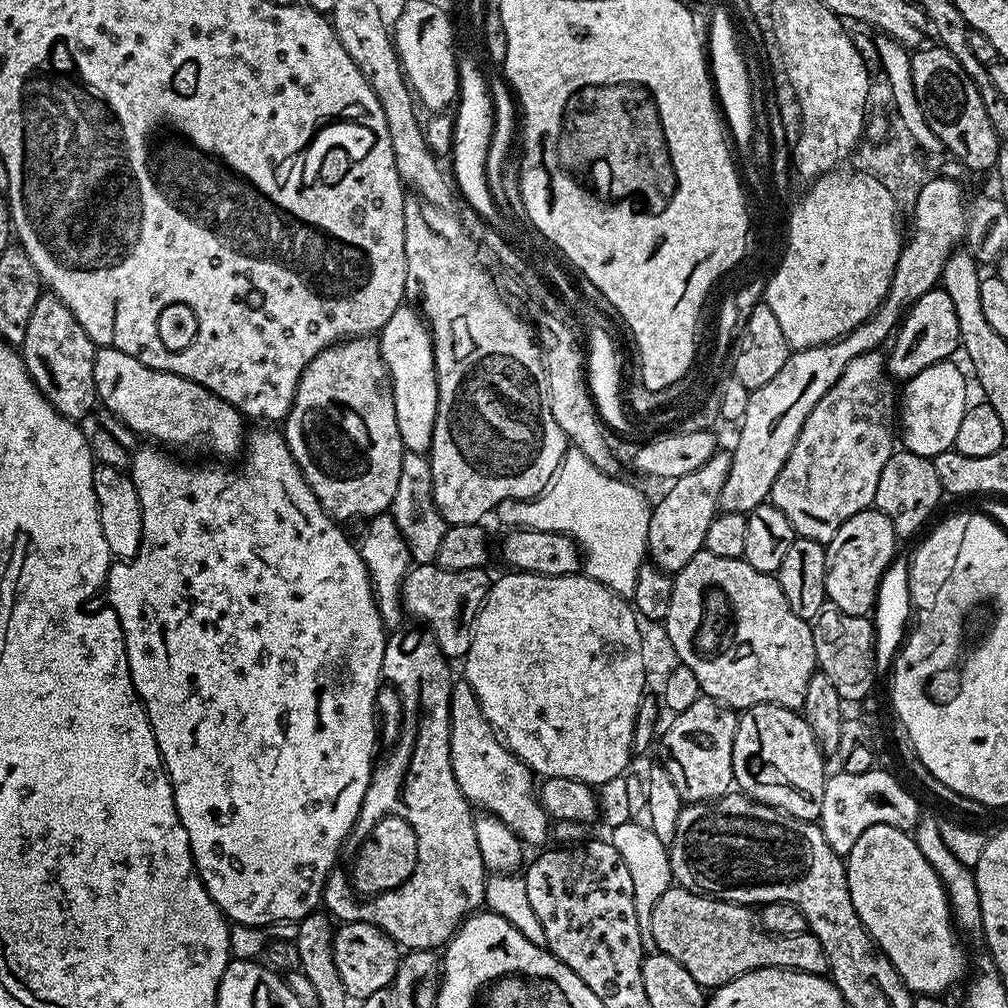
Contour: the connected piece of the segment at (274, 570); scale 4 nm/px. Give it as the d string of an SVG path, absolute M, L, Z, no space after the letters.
M260 427L264 428L260 428L257 432L252 432L249 435L247 433L246 455L243 457L243 460L245 459L244 472L231 472L228 468L195 468L192 464L179 464L171 456L171 454L173 455L171 451L160 446L148 446L152 448L140 446L131 453L130 475L141 502L141 545L138 546L134 557L125 559L123 562L113 563L112 567L109 568L106 581L106 593L108 592L106 604L107 607L114 609L118 614L118 622L124 631L124 645L128 655L130 678L136 687L136 695L139 696L141 704L148 712L150 726L154 730L154 738L158 742L160 757L164 759L164 769L168 772L169 782L172 783L174 806L178 810L178 818L186 830L186 838L190 842L192 860L196 863L196 873L202 878L212 901L224 911L225 916L232 924L271 926L285 922L302 921L310 913L321 907L324 885L328 882L329 874L337 867L336 859L342 856L344 839L350 834L358 814L362 810L362 798L366 798L366 790L370 786L374 771L372 759L376 756L376 691L379 690L380 684L382 685L380 671L382 670L382 658L384 657L386 629L384 619L380 616L380 611L376 605L376 594L372 586L372 580L368 576L368 567L360 556L359 547L348 541L347 534L340 529L343 527L333 520L331 514L320 505L314 490L310 490L298 462L294 462L283 435L277 429L276 432L272 429L275 427Z

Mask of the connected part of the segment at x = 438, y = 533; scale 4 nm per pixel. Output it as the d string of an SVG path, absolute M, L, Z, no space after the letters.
M410 450L404 452L402 471L399 474L390 515L407 544L411 561L415 565L435 563L448 525L433 500L433 470L423 453Z

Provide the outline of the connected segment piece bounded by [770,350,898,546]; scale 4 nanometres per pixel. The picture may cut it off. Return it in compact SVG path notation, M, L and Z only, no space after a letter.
M877 350L854 358L850 362L850 366L846 366L846 370L842 370L842 378L838 378L838 382L834 382L834 386L830 386L830 390L826 390L826 394L822 394L822 398L818 398L814 410L810 410L810 418L806 418L806 422L798 434L798 442L794 442L794 450L790 450L790 458L786 458L786 466L782 466L782 470L778 470L778 478L774 478L770 502L774 506L778 506L778 510L782 510L782 514L786 514L786 518L790 518L790 526L794 526L797 537L816 540L827 546L834 538L834 534L838 534L838 526L842 526L842 522L846 522L846 518L854 518L854 514L863 512L865 508L873 507L878 490L878 478L882 478L882 466L886 466L886 462L892 457L894 451L892 443L896 444L898 440L897 429L892 429L892 423L895 425L897 420L898 388L889 373L885 353Z

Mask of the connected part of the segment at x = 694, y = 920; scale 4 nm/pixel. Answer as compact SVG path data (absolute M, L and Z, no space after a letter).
M671 886L653 908L654 942L690 973L705 990L715 990L755 968L785 968L822 976L828 972L826 950L810 931L789 936L773 936L760 927L751 907L699 896L679 886Z

